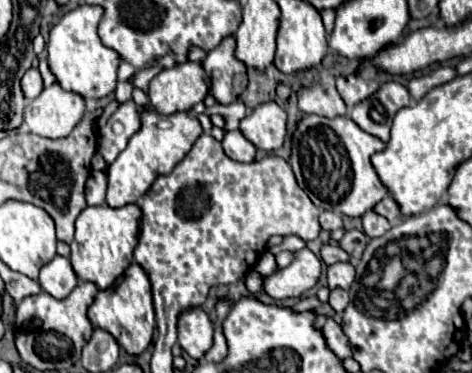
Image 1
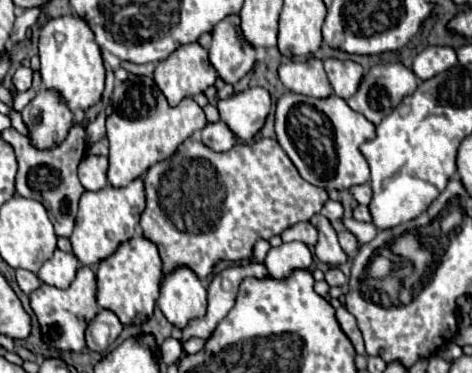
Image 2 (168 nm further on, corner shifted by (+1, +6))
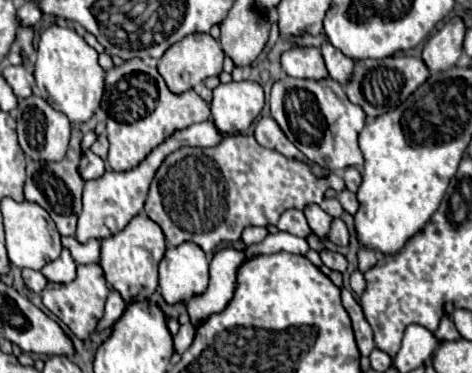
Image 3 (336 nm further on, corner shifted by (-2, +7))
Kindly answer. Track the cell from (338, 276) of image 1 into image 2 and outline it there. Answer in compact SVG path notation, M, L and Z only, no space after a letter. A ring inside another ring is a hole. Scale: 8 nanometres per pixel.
M317 213L315 217L311 217L311 223L313 223L313 227L319 233L319 239L317 239L317 245L315 245L315 255L323 263L333 265L333 267L345 263L347 255L343 253L343 249L341 249L341 245L337 241L337 233L331 227L331 223L327 221L327 217L323 217L321 213Z

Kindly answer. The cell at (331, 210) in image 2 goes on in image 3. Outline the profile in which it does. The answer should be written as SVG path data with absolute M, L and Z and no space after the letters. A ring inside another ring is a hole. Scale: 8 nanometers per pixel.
M332 198L332 200L324 200L324 202L320 204L320 208L322 208L324 212L328 212L332 218L340 218L342 212L344 212L342 204L340 204L336 198Z

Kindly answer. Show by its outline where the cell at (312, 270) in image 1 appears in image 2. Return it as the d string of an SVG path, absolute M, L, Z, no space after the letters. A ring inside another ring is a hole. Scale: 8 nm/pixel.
M301 241L281 243L279 247L271 247L265 257L265 267L271 277L283 279L293 269L309 269L313 263L311 251Z

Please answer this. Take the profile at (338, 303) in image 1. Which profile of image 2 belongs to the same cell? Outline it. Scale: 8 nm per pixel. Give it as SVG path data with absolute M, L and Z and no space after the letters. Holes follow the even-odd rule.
M331 267L329 271L325 271L325 281L333 287L333 285L347 285L347 277L343 275L343 271L339 267Z

